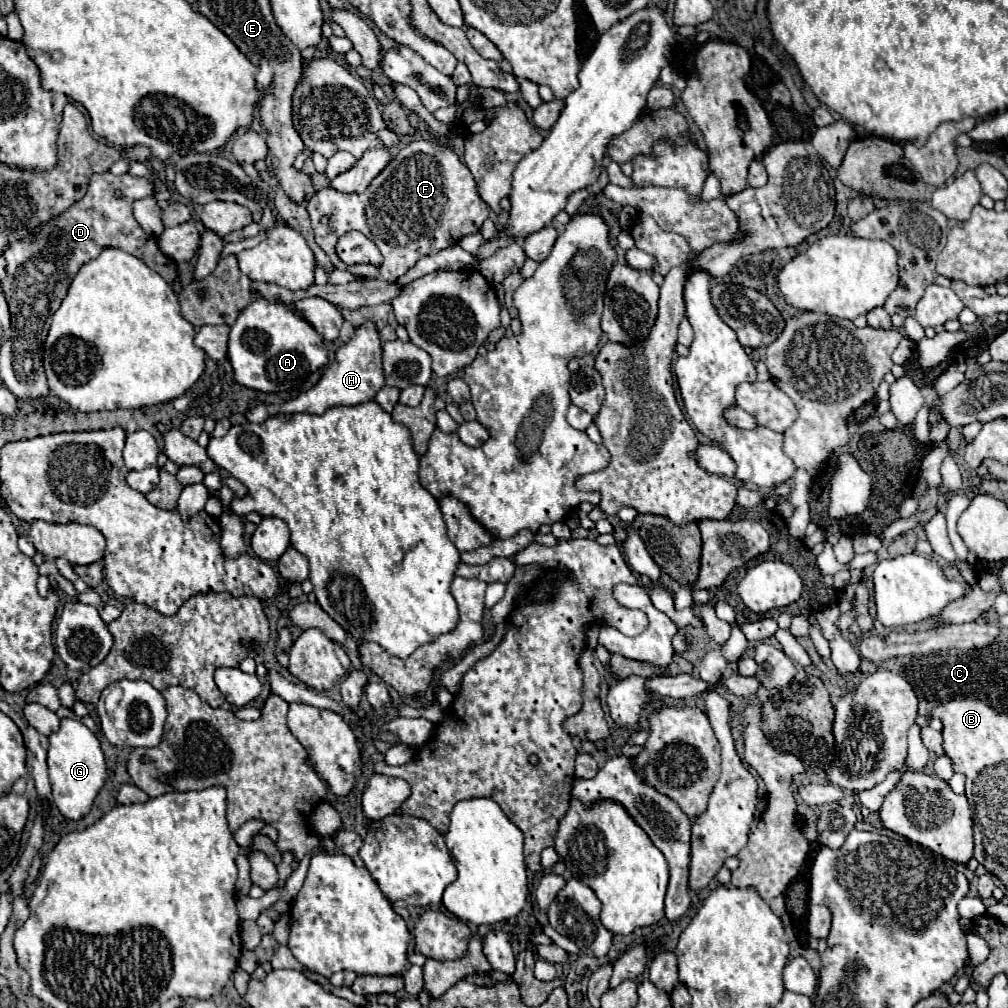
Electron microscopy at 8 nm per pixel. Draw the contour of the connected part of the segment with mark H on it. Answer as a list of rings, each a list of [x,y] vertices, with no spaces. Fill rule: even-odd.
[[[366,322],[360,328],[356,328],[356,336],[336,352],[334,364],[330,364],[326,368],[326,372],[322,374],[320,382],[314,388],[310,388],[308,392],[304,392],[298,398],[288,400],[284,404],[272,404],[272,406],[260,404],[260,406],[252,408],[246,414],[246,418],[250,422],[260,424],[260,422],[266,422],[268,418],[272,418],[272,414],[298,414],[298,412],[324,414],[324,410],[334,408],[334,406],[356,406],[362,402],[370,402],[382,386],[384,386],[382,346],[380,346],[376,326],[372,322]]]

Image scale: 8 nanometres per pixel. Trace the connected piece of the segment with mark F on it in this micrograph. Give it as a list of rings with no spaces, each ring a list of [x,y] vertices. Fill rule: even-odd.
[[[418,140],[404,146],[370,182],[366,192],[344,194],[334,188],[324,188],[308,200],[308,214],[312,218],[318,246],[330,256],[338,270],[348,270],[362,278],[382,278],[394,282],[404,276],[422,256],[438,254],[440,250],[458,244],[458,240],[466,234],[480,232],[490,208],[478,196],[470,170],[460,162],[454,150]],[[350,230],[362,232],[378,246],[380,254],[384,256],[380,268],[350,266],[338,258],[336,242]]]

